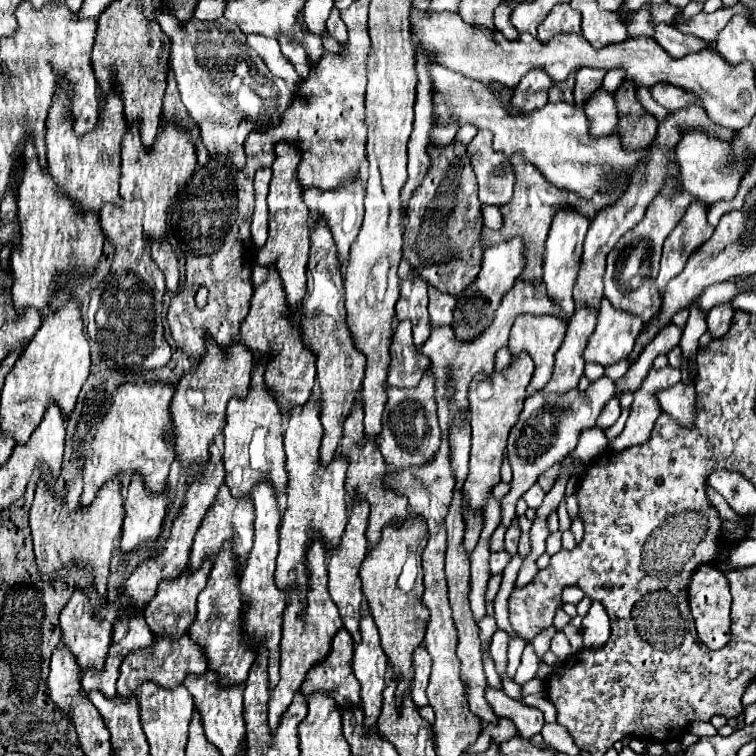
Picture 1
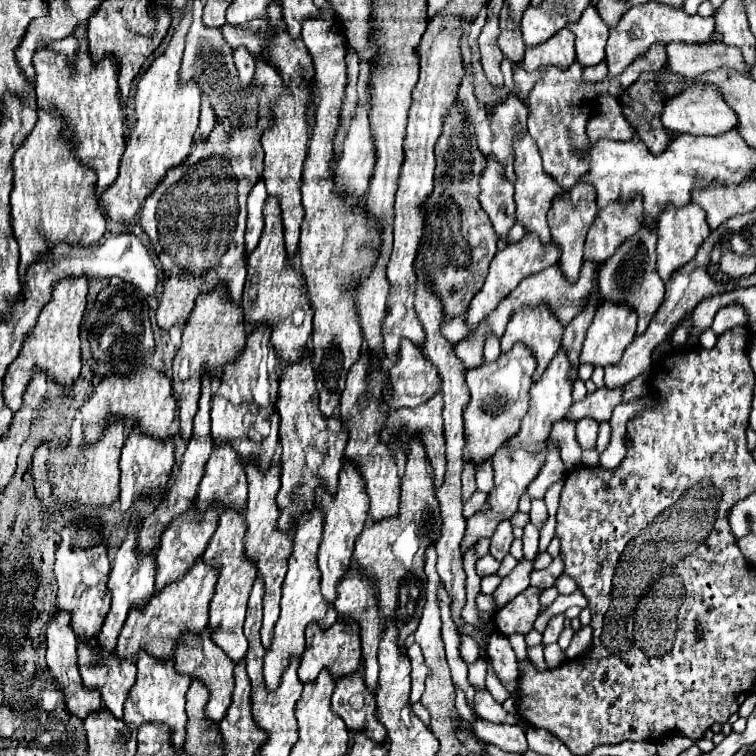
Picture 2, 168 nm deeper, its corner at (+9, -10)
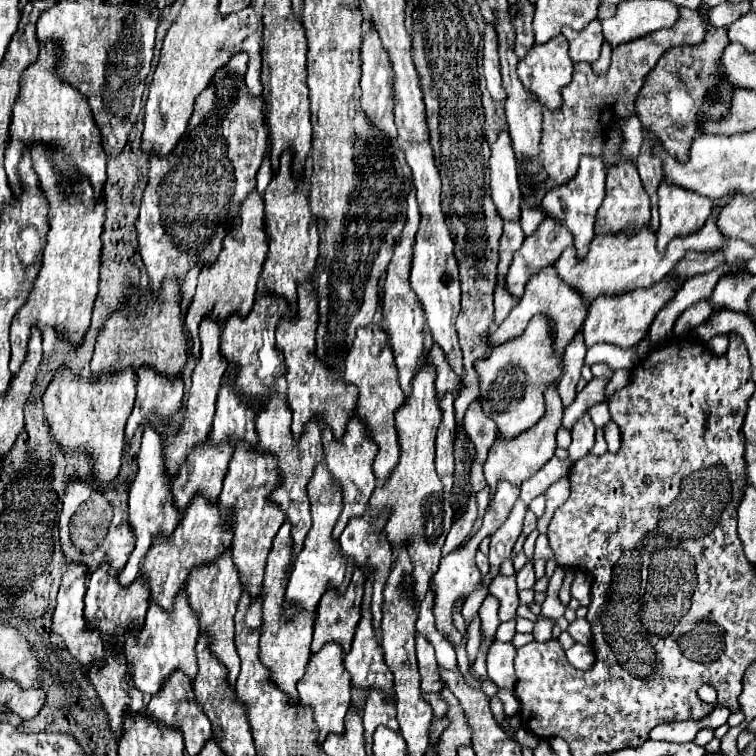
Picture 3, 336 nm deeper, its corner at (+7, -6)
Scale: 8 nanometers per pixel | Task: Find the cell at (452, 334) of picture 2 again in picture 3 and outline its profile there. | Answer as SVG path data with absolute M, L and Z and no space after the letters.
M551 266L543 268L539 274L531 276L531 280L525 286L525 294L521 296L521 300L517 302L517 306L511 310L511 314L501 322L501 326L487 334L487 344L503 344L507 340L513 340L517 336L521 336L521 332L527 328L529 320L535 314L545 314L551 318L553 324L553 352L555 354L563 354L563 348L567 346L567 342L575 336L575 332L581 330L583 320L587 316L587 308L583 308L583 302L579 300L577 292L571 292L571 288L567 288L567 284L563 284L563 280L557 280L555 272L551 272Z

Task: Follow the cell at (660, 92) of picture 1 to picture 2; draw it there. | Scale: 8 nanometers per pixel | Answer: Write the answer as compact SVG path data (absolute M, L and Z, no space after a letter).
M693 84L685 92L669 98L665 102L665 112L661 116L661 122L667 130L679 132L679 134L705 134L705 136L717 136L727 130L737 128L737 114L725 104L725 98L721 96L721 90L713 84Z

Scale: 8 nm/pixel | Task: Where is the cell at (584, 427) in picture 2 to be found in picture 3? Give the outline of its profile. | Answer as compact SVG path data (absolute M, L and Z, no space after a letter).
M585 414L579 422L573 426L573 442L569 446L569 458L571 462L587 456L595 444L595 426L591 418Z

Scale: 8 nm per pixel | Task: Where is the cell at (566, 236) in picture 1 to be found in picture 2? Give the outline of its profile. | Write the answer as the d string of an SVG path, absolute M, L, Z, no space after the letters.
M575 184L571 190L553 198L553 206L547 214L551 236L553 236L555 244L561 248L559 264L561 264L561 270L563 270L563 274L569 282L577 282L577 278L579 278L579 270L581 270L581 264L583 264L585 236L587 236L587 230L597 216L595 198L597 196L593 196L593 188L589 188L589 184Z

